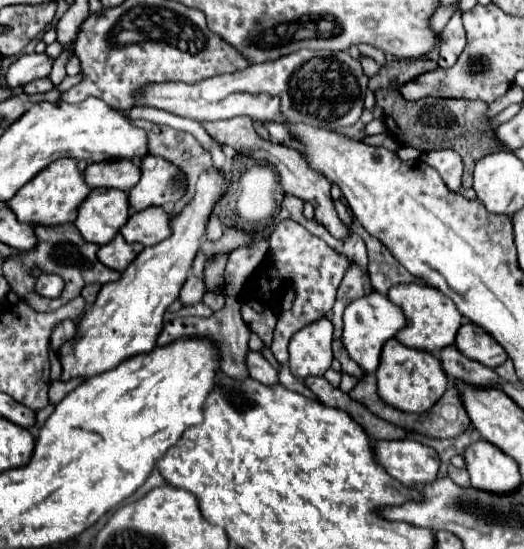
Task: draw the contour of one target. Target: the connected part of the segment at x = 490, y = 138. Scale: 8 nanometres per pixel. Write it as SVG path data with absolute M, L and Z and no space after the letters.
M377 91L375 93L377 105L383 109L383 121L395 141L399 145L409 145L419 151L433 151L433 149L453 149L461 153L465 171L463 171L463 189L469 189L473 179L475 163L499 151L499 143L495 137L495 129L491 127L491 119L487 115L489 105L485 101L465 101L465 99L433 99L425 97L419 101L407 101L399 91Z

